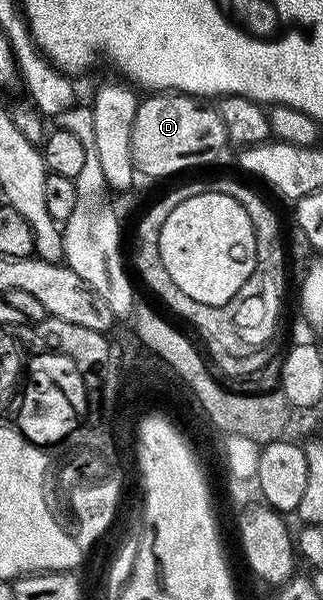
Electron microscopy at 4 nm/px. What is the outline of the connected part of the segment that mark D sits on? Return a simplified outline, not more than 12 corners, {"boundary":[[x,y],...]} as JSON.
{"boundary":[[178,91],[137,102],[132,166],[164,179],[229,146],[211,102]]}

